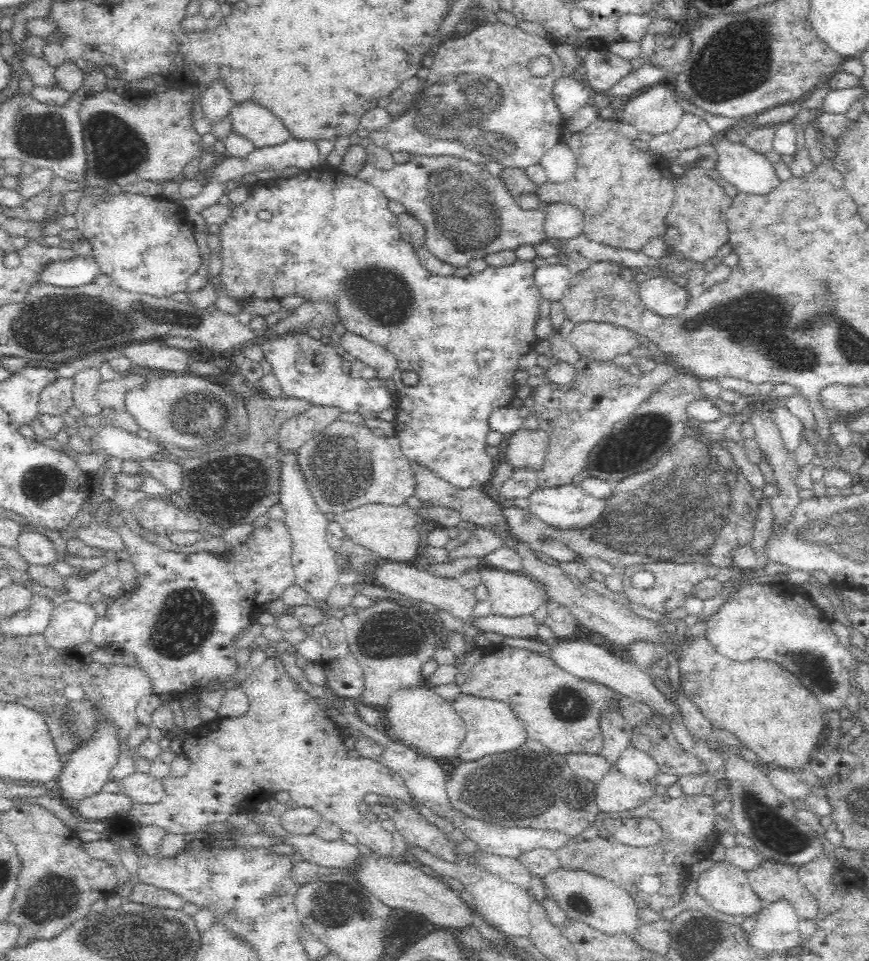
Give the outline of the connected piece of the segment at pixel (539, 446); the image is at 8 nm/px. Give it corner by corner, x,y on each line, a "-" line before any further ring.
520,428
505,439
504,461
514,469
542,472
548,456
549,436
543,430

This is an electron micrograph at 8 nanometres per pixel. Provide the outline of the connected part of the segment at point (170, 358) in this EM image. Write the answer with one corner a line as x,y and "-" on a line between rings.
164,342
129,343
119,348
132,366
148,367
157,373
182,374
188,368
189,355
184,349
168,346

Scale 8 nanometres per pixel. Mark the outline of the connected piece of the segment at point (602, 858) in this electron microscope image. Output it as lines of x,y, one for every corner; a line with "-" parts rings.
653,793
650,801
636,810
628,811
626,815
656,820
663,830
660,842
647,847
626,846
606,829
604,820
614,818
615,814
600,812
593,826
584,830
579,838
566,841
556,850
556,856
562,868
584,871
605,878
629,893
637,907
661,913
680,902
691,879
689,866
694,862
710,859
713,847
719,842
720,835
714,827
716,806
714,796
703,793
684,794
681,798

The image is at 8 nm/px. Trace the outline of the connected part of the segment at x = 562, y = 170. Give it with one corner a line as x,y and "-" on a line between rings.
558,143
544,153
539,162
546,172
546,178
552,183
562,183
574,175
577,162
569,143

